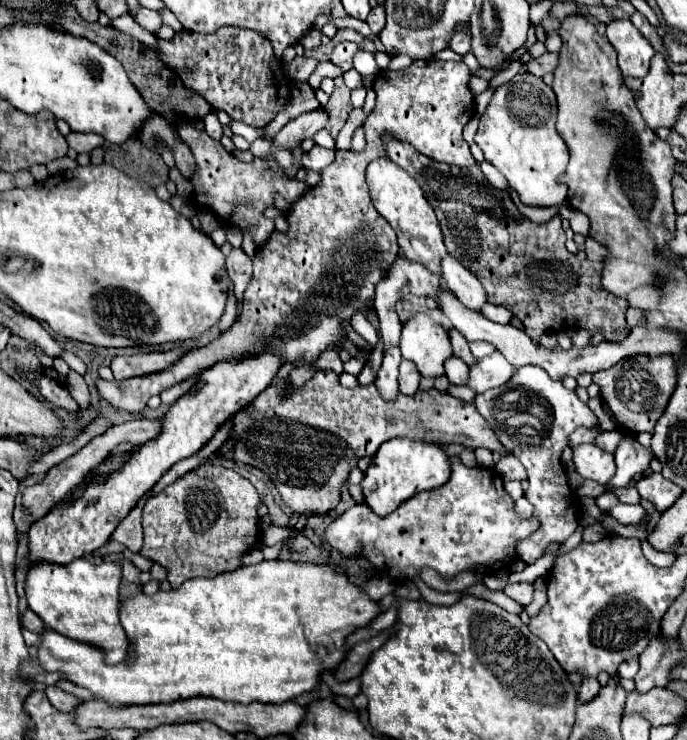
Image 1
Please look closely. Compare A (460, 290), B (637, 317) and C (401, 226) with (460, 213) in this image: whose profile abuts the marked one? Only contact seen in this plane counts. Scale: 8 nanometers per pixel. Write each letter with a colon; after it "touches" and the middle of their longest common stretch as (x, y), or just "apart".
A: touches (470, 272)
B: touches (625, 319)
C: touches (424, 198)

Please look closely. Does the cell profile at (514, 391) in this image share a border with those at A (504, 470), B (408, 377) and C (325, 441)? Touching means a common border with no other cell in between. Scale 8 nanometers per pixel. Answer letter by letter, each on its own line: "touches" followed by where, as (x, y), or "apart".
A: touches (520, 462)
B: apart
C: touches (490, 427)

